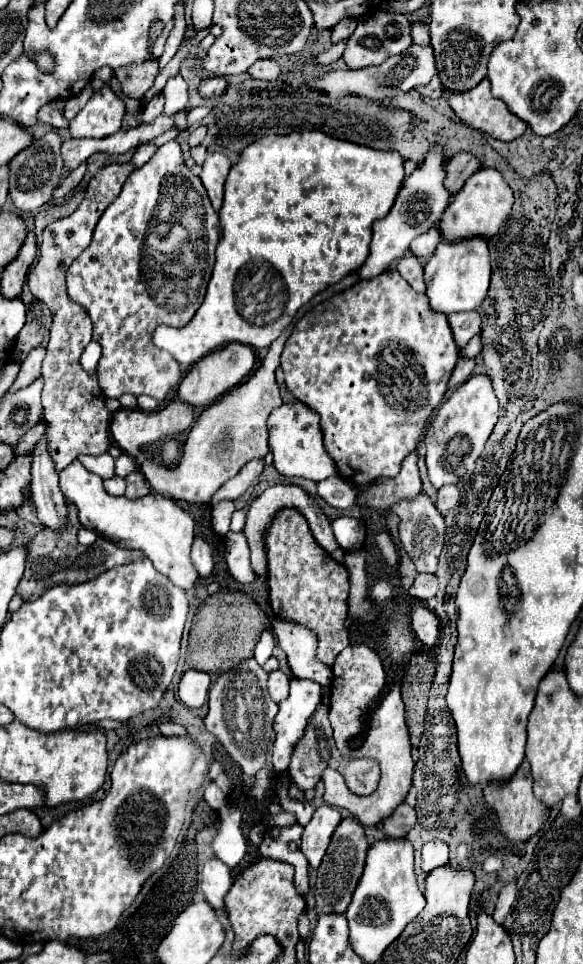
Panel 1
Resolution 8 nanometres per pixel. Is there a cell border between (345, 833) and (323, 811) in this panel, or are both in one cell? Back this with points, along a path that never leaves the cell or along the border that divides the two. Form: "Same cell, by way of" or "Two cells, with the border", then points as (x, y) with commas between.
Two cells, with the border (317, 870), (320, 867), (321, 861), (323, 861), (332, 836), (340, 822), (344, 819), (344, 816)

